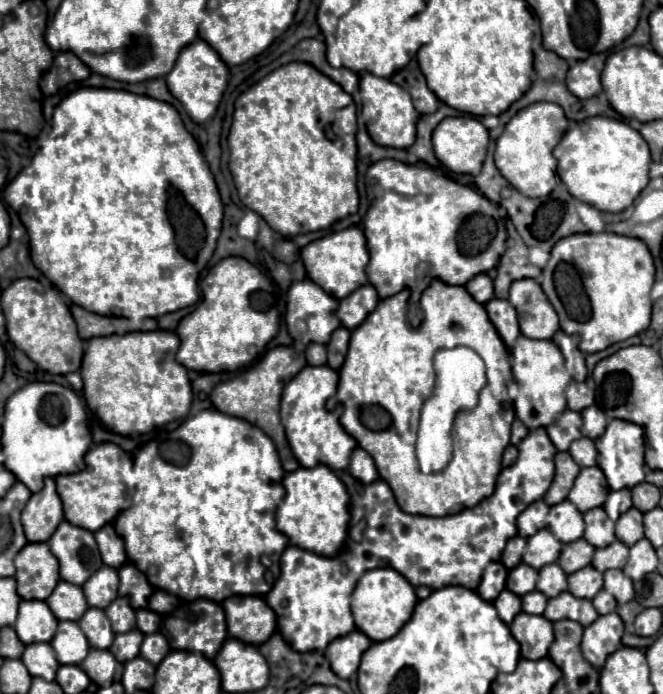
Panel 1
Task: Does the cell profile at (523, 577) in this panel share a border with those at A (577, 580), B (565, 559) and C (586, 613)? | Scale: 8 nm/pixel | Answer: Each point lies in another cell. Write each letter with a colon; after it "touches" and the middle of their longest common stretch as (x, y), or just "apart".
A: apart
B: apart
C: apart

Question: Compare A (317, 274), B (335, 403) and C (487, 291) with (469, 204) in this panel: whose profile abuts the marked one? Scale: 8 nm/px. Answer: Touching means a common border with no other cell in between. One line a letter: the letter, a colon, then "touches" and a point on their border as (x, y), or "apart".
A: touches (368, 260)
B: touches (420, 297)
C: touches (476, 275)

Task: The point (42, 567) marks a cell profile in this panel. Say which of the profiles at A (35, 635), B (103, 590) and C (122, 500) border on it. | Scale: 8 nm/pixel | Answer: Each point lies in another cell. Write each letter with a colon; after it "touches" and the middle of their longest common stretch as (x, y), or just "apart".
A: touches (32, 600)
B: apart
C: apart

